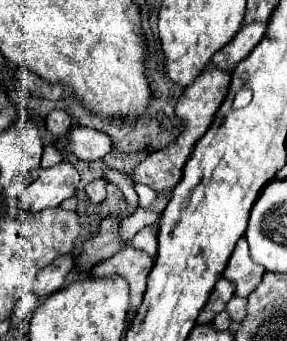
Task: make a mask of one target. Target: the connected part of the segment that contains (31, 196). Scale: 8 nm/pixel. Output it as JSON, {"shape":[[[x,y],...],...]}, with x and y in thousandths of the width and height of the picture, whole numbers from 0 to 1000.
{"shape":[[[202,478],[174,496],[139,496],[139,513],[105,537],[63,584],[77,619],[132,625],[167,607],[202,607],[230,578],[251,578],[279,531],[272,501],[244,478]]]}

